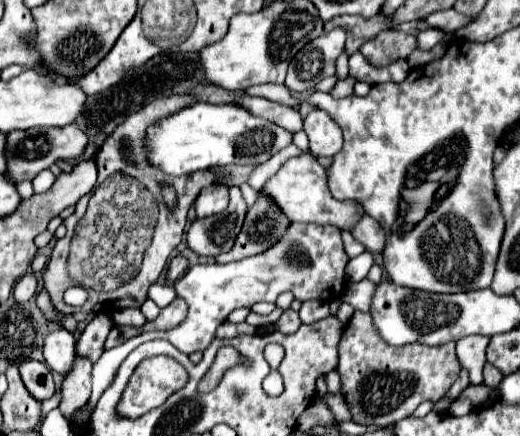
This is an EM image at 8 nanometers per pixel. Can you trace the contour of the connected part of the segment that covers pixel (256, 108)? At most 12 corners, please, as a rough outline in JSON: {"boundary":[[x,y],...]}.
{"boundary":[[239,95],[237,107],[297,133],[303,119],[293,107]]}

